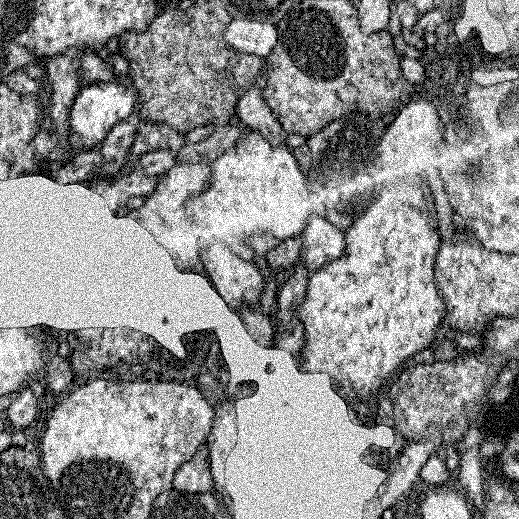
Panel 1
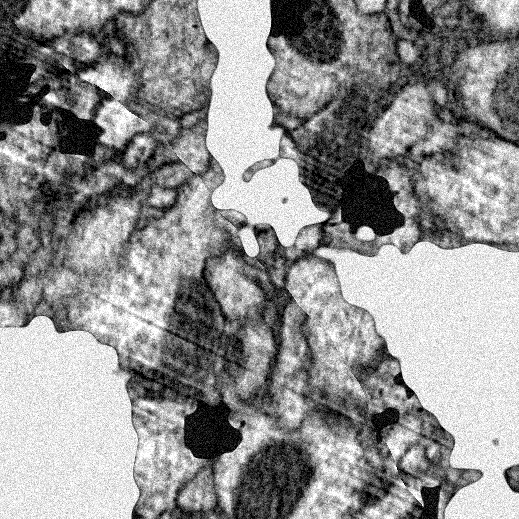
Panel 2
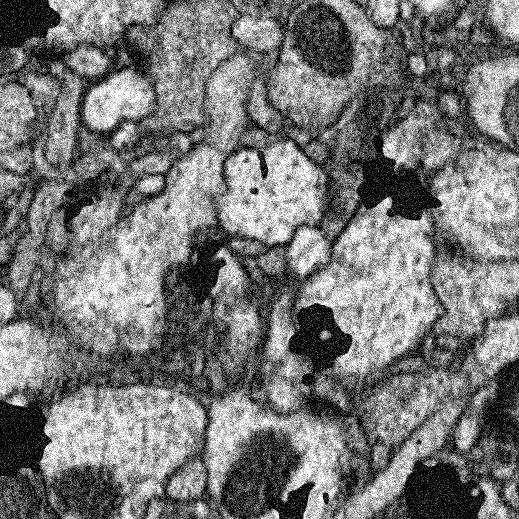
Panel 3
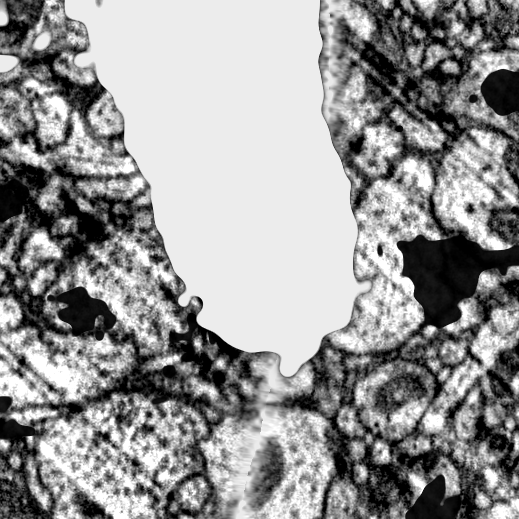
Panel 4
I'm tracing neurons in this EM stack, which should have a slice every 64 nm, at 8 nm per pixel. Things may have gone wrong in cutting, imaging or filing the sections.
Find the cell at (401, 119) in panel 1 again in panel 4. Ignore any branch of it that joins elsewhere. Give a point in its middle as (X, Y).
(381, 143)

